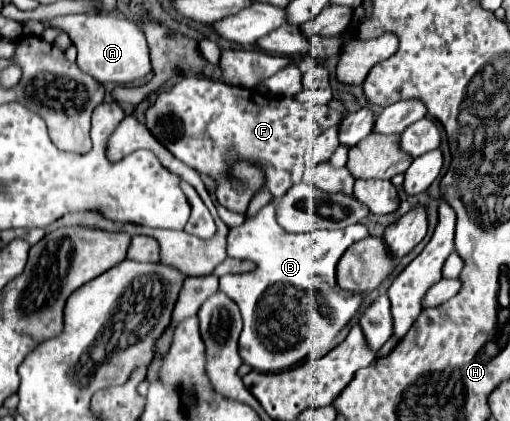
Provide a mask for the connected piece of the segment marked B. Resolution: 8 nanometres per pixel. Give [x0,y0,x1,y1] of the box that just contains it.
[220,202,368,372]

